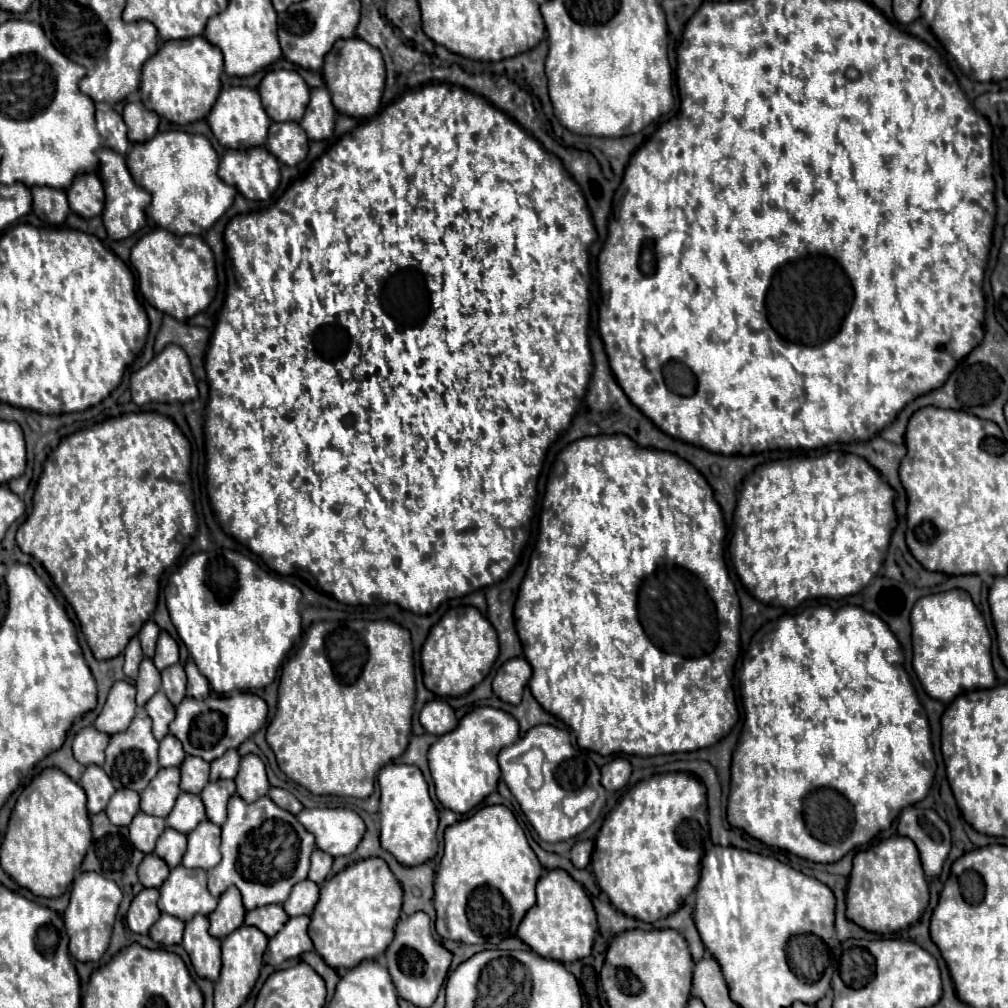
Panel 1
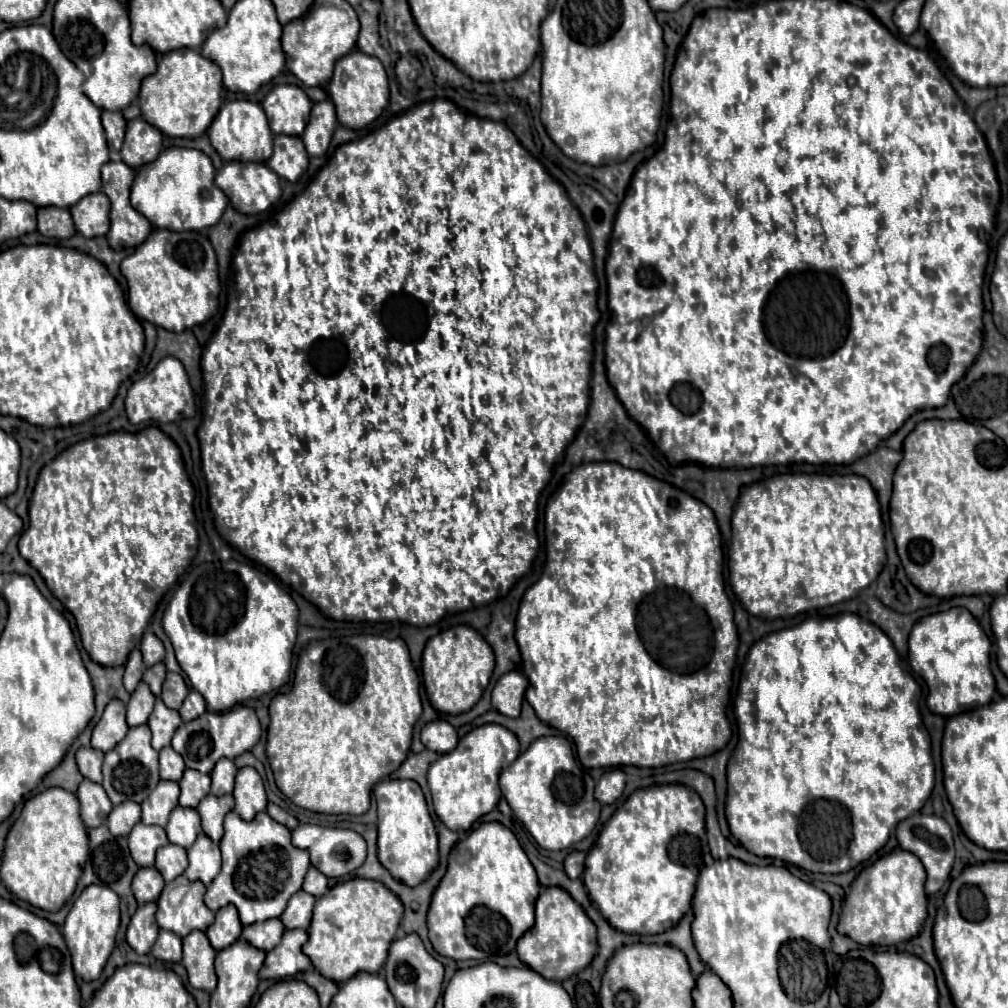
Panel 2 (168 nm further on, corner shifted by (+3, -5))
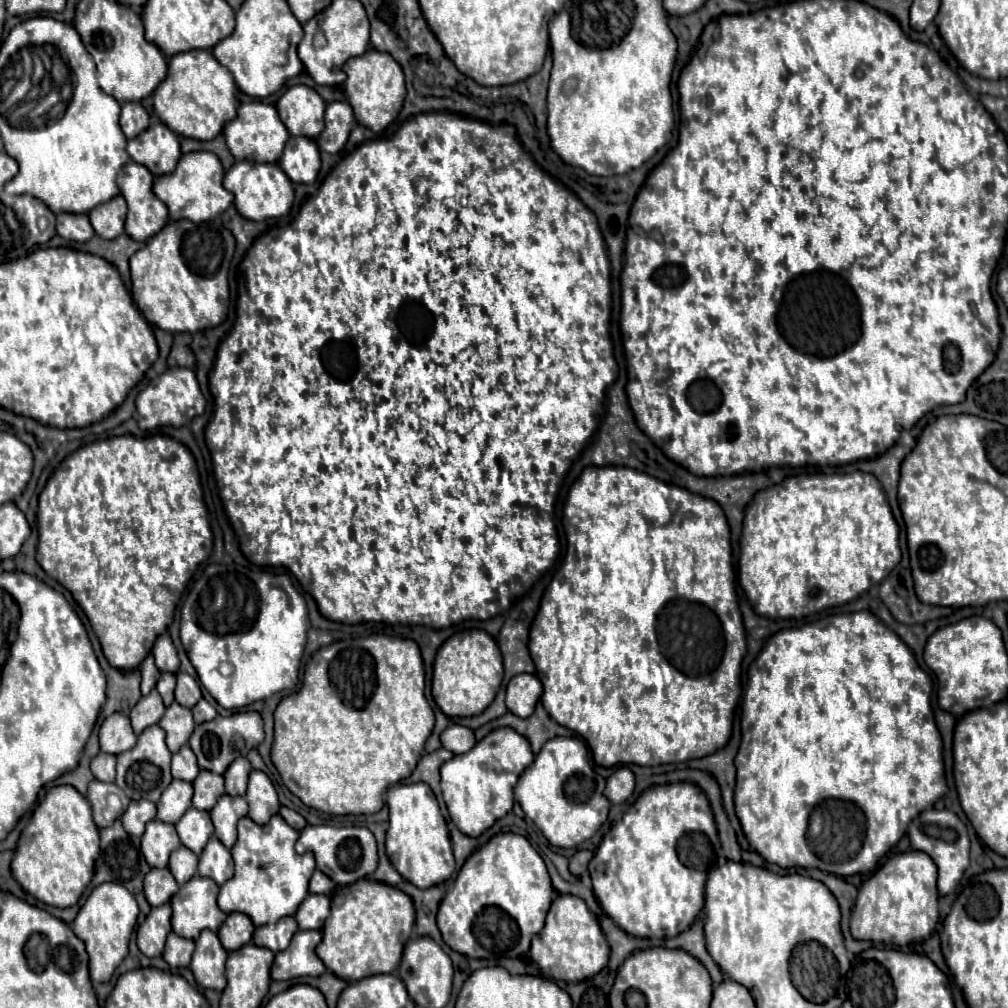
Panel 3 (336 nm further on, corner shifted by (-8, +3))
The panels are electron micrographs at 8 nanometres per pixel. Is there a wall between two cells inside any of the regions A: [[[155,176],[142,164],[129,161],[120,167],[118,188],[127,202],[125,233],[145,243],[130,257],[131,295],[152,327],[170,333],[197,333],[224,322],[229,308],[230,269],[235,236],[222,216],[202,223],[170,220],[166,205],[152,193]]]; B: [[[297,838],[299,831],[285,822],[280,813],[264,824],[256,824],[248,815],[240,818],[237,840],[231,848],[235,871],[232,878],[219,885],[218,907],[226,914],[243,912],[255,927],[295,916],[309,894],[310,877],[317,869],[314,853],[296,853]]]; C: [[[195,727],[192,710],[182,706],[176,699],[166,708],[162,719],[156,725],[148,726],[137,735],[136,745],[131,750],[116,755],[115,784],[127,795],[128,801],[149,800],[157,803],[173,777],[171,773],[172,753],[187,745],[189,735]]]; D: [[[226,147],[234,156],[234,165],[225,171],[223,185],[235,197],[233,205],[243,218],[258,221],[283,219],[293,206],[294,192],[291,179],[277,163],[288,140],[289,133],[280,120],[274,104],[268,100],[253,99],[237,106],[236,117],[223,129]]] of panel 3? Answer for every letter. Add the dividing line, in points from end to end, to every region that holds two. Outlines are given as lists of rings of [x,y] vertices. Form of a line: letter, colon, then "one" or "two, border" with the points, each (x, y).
A: two, border (170, 220), (157, 232), (146, 243)
B: one
C: two, border (157, 723), (165, 734), (164, 741), (171, 753)
D: two, border (235, 161), (246, 158), (259, 162), (276, 163)

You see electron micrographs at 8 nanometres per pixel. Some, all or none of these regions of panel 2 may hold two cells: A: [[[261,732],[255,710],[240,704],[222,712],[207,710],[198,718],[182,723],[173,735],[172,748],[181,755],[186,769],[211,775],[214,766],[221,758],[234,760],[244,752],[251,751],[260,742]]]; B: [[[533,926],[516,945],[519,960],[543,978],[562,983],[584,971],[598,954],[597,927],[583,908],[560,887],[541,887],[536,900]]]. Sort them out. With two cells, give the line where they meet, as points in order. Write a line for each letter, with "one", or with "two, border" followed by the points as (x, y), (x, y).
A: one
B: one

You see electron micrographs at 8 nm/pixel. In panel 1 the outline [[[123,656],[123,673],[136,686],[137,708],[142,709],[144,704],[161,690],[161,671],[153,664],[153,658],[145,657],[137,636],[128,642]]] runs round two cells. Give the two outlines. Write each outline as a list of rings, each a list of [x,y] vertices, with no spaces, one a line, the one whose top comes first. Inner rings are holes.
[[[137,636],[132,637],[131,641],[128,642],[128,645],[126,645],[123,652],[123,656],[123,673],[130,680],[136,678],[140,662],[142,662],[142,658],[145,657]]]
[[[143,657],[139,665],[139,671],[136,678],[131,679],[136,686],[136,703],[137,708],[142,709],[144,704],[161,690],[161,671],[153,664],[153,658]]]

